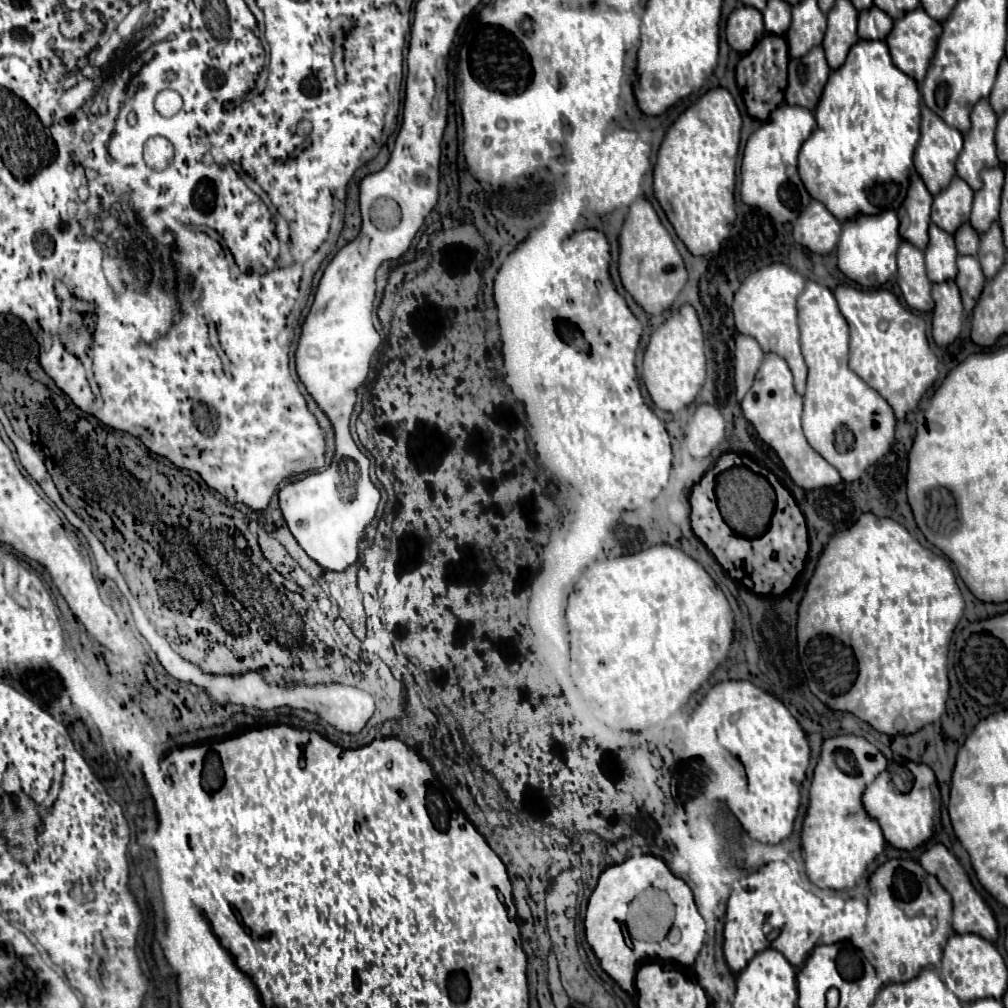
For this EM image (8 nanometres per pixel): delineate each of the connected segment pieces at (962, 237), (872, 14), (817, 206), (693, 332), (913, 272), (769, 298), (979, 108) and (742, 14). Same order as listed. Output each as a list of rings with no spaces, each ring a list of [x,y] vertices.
[[[970,223],[960,225],[960,229],[954,233],[956,239],[956,247],[960,255],[976,255],[978,253],[978,245],[980,245],[980,237],[978,233],[972,229]]]
[[[872,7],[866,9],[864,13],[860,13],[858,17],[858,37],[860,39],[884,39],[890,29],[892,29],[894,21],[880,9]]]
[[[816,199],[800,213],[794,225],[794,239],[814,253],[830,253],[836,249],[840,237],[840,221]]]
[[[682,305],[650,337],[644,351],[642,377],[652,401],[664,411],[680,411],[690,405],[706,379],[704,335],[692,305]]]
[[[902,241],[898,249],[898,285],[908,307],[918,311],[934,309],[934,301],[930,297],[932,283],[926,277],[924,253],[908,241]]]
[[[782,263],[766,265],[756,273],[750,273],[738,291],[734,293],[732,313],[736,321],[736,329],[744,335],[754,337],[766,353],[776,353],[786,359],[792,375],[794,387],[802,395],[806,387],[806,363],[800,353],[800,333],[798,333],[798,317],[796,317],[796,299],[804,291],[806,281],[790,267]]]
[[[980,99],[972,109],[972,127],[964,135],[964,149],[956,161],[956,173],[974,189],[982,187],[980,171],[984,167],[996,167],[996,145],[994,145],[994,129],[996,129],[996,113],[990,107],[988,99]]]
[[[746,5],[736,7],[726,21],[726,41],[738,53],[748,53],[764,33],[762,13]]]

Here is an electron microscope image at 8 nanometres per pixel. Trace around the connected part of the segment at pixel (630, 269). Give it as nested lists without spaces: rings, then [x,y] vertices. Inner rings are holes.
[[[644,197],[634,199],[630,205],[626,219],[622,223],[622,231],[618,237],[620,243],[620,259],[618,259],[618,273],[622,279],[624,289],[634,297],[634,301],[650,315],[660,315],[662,311],[670,309],[678,293],[686,283],[686,267],[684,261],[660,223],[652,203]]]

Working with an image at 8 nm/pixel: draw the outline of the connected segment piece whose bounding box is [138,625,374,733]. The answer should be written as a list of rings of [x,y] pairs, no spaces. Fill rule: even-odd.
[[[138,625],[140,633],[146,637],[146,641],[150,643],[152,651],[158,655],[158,661],[162,663],[162,667],[176,677],[178,681],[188,681],[194,683],[198,687],[204,687],[210,697],[214,701],[218,701],[220,705],[224,703],[236,703],[236,705],[246,705],[246,707],[256,707],[256,709],[276,709],[276,707],[294,707],[294,709],[308,709],[312,713],[318,713],[324,721],[328,721],[332,727],[336,727],[342,733],[358,733],[366,721],[372,717],[374,713],[374,699],[372,695],[368,695],[366,691],[358,689],[358,687],[350,687],[350,685],[342,685],[342,683],[316,683],[316,685],[306,685],[306,683],[292,683],[286,681],[282,685],[274,685],[268,683],[262,675],[262,671],[246,671],[240,675],[214,675],[214,673],[206,673],[202,671],[198,665],[182,659],[170,645],[166,639],[162,639],[154,627],[150,625]]]

